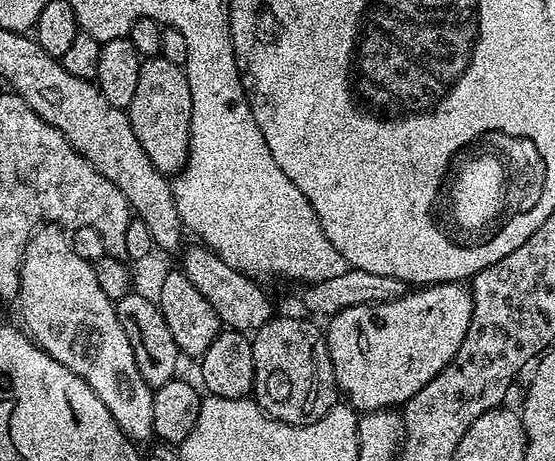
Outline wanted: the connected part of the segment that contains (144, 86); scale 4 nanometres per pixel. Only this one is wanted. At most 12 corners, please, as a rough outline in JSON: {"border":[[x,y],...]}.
{"border":[[145,59],[128,113],[161,174],[190,155],[185,69]]}

